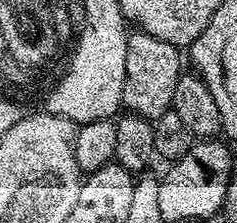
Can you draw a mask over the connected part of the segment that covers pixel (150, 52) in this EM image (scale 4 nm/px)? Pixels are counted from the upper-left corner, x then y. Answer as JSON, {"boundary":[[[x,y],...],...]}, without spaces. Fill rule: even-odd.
{"boundary":[[[134,30],[126,38],[126,61],[124,62],[124,94],[122,108],[127,113],[145,116],[153,122],[156,117],[171,111],[176,94],[176,82],[183,75],[183,53],[175,44],[152,38],[152,34]]]}

